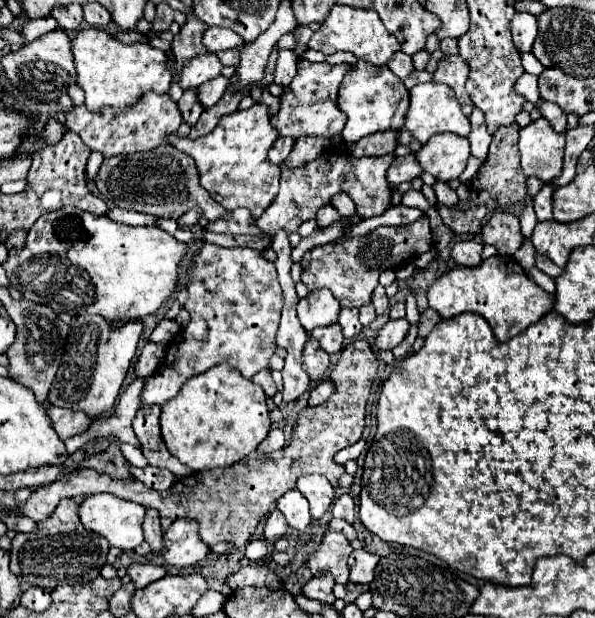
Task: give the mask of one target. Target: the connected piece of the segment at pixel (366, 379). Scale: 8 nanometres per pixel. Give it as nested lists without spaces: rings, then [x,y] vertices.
[[[353,341],[349,343],[331,371],[331,379],[337,385],[335,395],[331,395],[323,405],[305,407],[299,411],[297,421],[293,425],[291,443],[271,455],[261,451],[253,451],[245,457],[245,461],[229,467],[229,469],[211,469],[193,473],[185,479],[177,479],[173,487],[167,491],[155,491],[145,487],[139,479],[113,479],[107,473],[99,473],[93,469],[75,469],[61,479],[37,487],[31,491],[27,503],[19,505],[17,509],[31,517],[33,521],[43,521],[49,517],[57,503],[63,497],[89,497],[93,493],[115,493],[117,497],[141,503],[145,507],[155,507],[161,517],[169,517],[175,521],[177,517],[197,519],[201,525],[201,539],[207,545],[215,545],[219,541],[231,541],[235,547],[243,547],[255,533],[257,525],[265,515],[275,507],[277,499],[295,487],[297,479],[309,473],[319,473],[329,479],[333,487],[337,487],[339,477],[345,473],[343,465],[333,461],[335,453],[357,443],[361,439],[365,427],[365,407],[373,387],[373,379],[377,375],[379,361],[369,347],[367,341]]]

